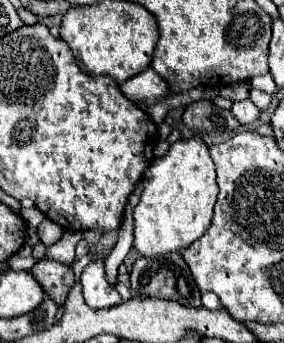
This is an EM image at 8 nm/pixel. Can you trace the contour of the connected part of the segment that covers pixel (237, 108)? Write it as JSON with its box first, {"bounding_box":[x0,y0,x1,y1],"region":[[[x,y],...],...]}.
{"bounding_box":[231,99,261,125],"region":[[[249,99],[233,103],[231,113],[235,115],[235,119],[237,119],[241,125],[249,125],[249,123],[257,121],[257,119],[259,119],[259,115],[261,115],[261,111],[259,111],[259,109],[249,101]]]}

